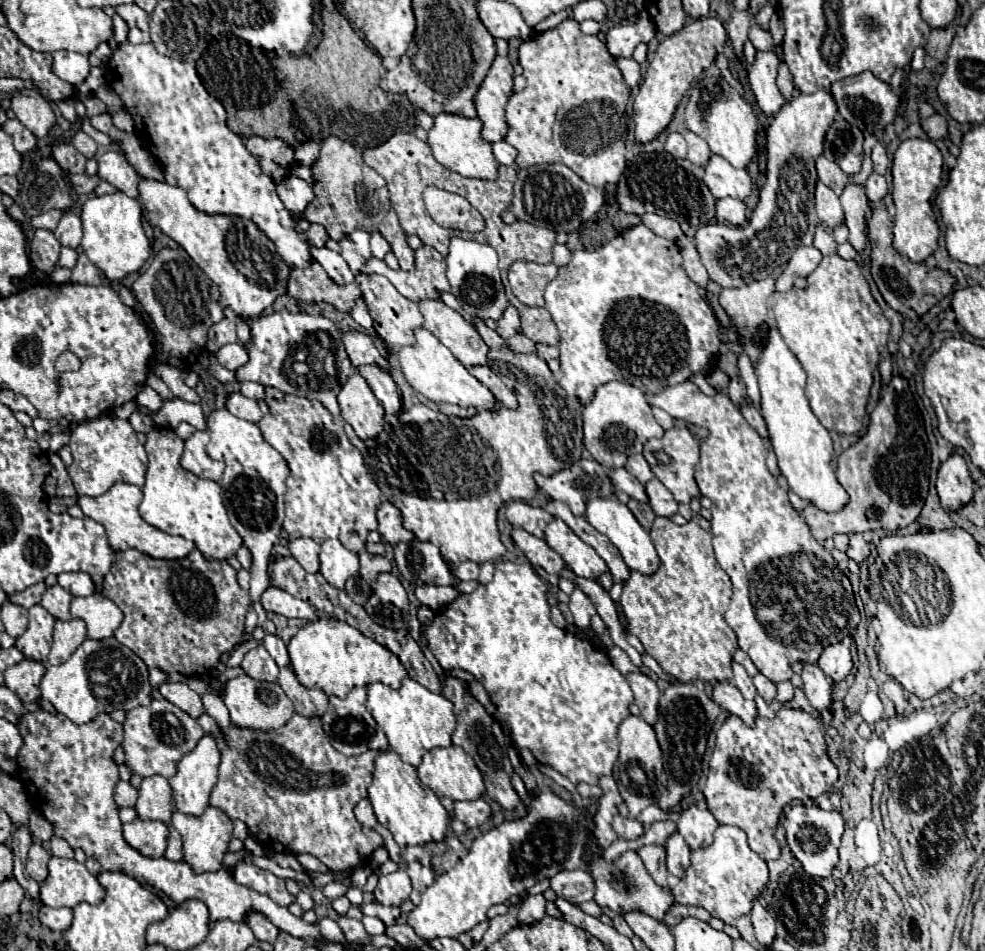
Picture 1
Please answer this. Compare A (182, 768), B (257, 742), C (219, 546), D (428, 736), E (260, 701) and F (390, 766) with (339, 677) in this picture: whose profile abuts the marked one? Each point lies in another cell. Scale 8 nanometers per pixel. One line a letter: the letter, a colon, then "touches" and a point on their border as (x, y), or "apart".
A: apart
B: apart
C: apart
D: touches (387, 684)
E: apart
F: apart

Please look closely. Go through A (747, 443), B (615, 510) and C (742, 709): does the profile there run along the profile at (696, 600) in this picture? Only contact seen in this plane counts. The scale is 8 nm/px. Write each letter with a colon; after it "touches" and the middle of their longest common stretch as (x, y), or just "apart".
A: touches (732, 589)
B: touches (657, 555)
C: touches (721, 682)

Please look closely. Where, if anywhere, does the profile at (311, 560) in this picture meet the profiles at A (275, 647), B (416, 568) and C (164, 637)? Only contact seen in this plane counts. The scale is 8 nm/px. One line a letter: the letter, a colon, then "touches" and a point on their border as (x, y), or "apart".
A: apart
B: apart
C: apart

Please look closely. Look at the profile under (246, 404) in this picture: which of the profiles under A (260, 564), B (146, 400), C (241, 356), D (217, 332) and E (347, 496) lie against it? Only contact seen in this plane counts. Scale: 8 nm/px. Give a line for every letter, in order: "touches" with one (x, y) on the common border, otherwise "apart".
A: touches (239, 417)
B: apart
C: apart
D: apart
E: touches (258, 399)

